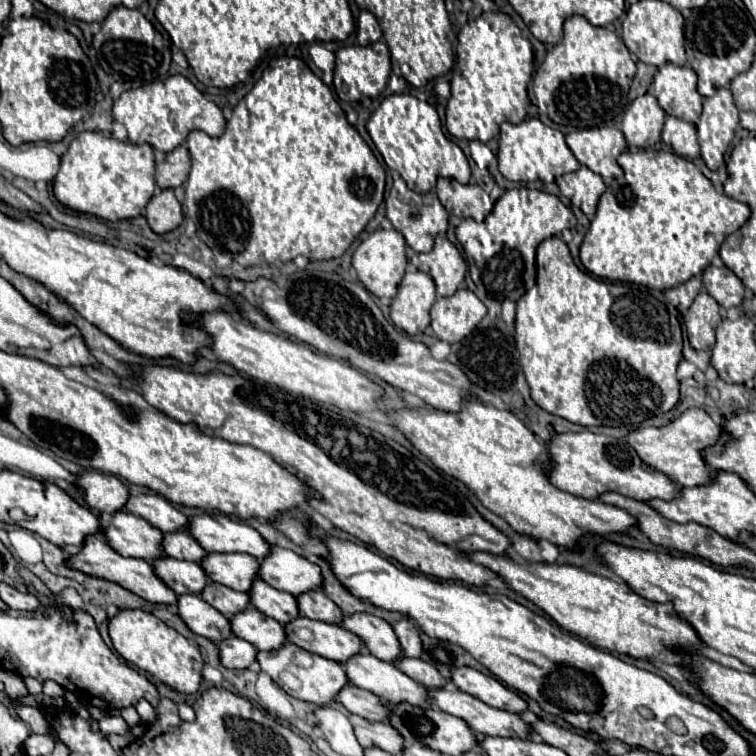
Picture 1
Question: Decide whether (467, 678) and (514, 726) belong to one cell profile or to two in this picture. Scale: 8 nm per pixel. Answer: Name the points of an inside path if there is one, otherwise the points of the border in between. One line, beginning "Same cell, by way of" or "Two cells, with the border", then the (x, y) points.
Two cells, with the border (449, 684), (454, 685), (461, 692), (466, 692), (478, 698), (481, 702), (485, 702), (485, 704), (493, 708), (519, 714)

